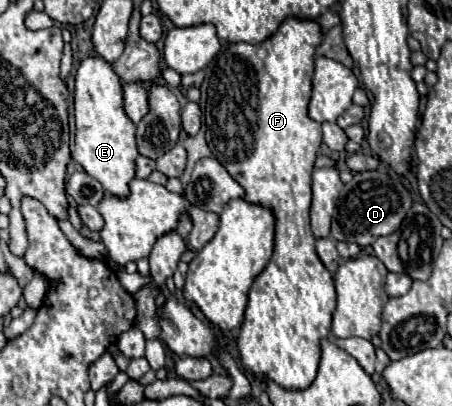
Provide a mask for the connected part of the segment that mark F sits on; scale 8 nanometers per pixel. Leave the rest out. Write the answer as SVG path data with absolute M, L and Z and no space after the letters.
M287 18L277 34L261 44L231 44L217 56L205 108L207 144L213 156L219 158L219 162L231 170L235 182L245 188L245 202L261 204L275 216L273 256L249 290L249 304L237 338L241 362L249 372L261 374L291 390L303 390L313 382L321 354L319 340L329 336L335 310L333 278L315 252L315 236L309 226L311 172L321 146L321 124L307 116L307 106L311 98L313 58L319 42L321 26L317 22Z

